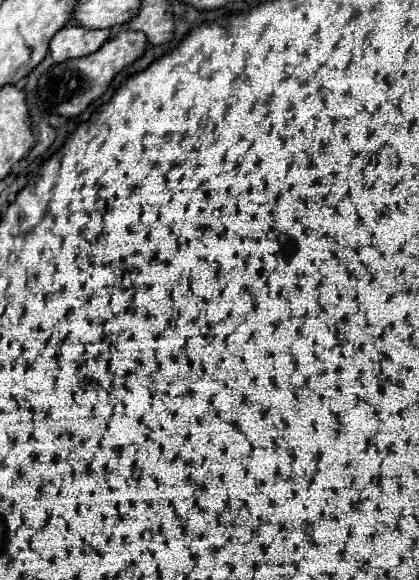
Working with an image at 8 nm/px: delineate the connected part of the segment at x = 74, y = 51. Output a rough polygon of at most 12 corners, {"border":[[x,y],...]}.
{"border":[[69,23],[51,39],[55,63],[101,49],[109,29]]}

